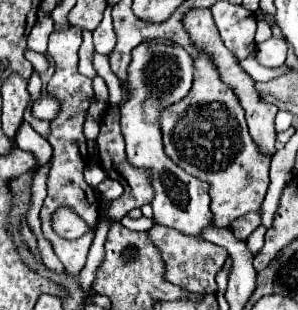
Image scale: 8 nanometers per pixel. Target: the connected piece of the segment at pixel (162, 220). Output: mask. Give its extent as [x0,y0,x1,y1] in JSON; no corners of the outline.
[121,39,211,235]

